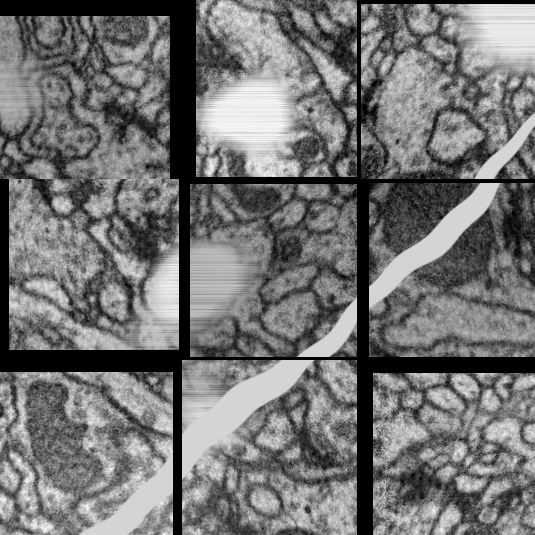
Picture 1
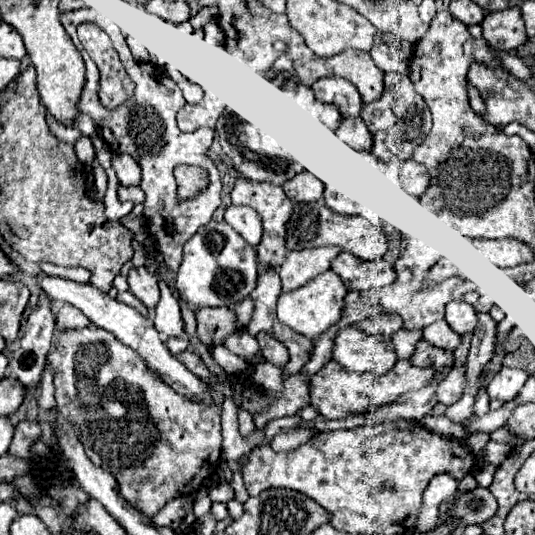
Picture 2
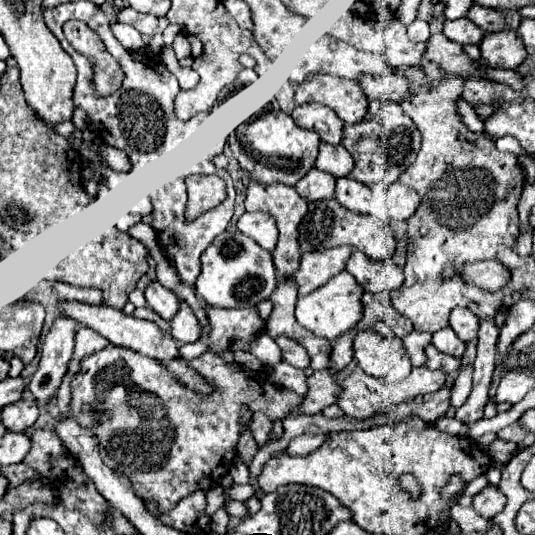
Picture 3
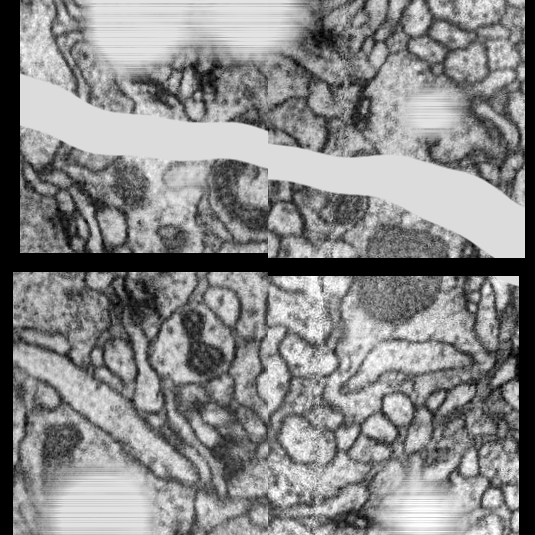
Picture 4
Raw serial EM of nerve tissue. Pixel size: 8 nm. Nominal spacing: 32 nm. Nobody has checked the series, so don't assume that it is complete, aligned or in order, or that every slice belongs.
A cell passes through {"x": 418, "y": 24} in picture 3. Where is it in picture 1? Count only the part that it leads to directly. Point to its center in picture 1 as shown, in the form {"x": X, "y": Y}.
{"x": 385, "y": 67}

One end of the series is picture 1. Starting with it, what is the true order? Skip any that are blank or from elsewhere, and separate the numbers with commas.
1, 4, 2, 3

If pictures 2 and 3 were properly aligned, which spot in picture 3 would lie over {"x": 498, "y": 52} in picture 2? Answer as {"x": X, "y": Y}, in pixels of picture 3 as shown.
{"x": 499, "y": 72}

